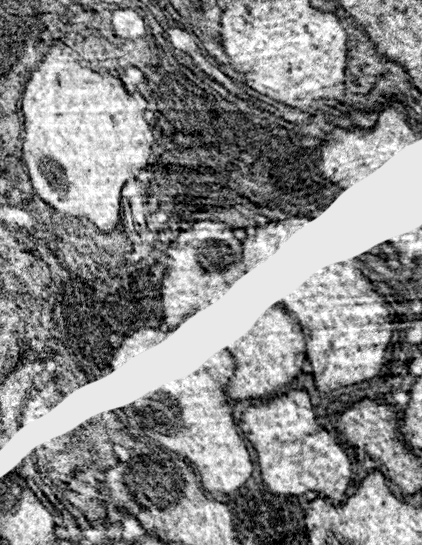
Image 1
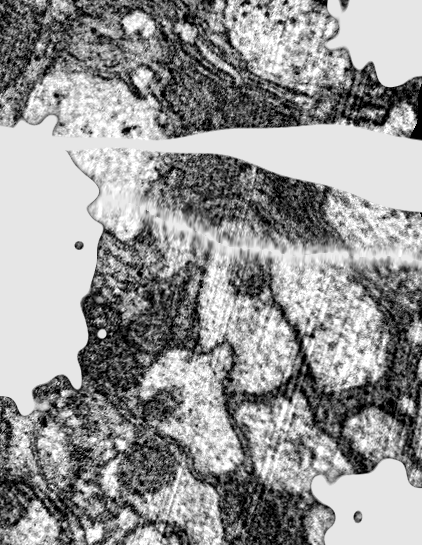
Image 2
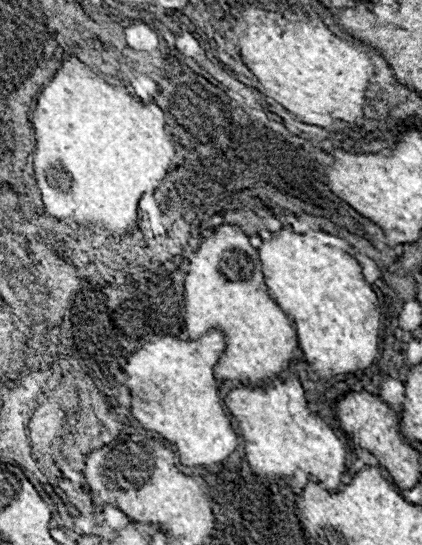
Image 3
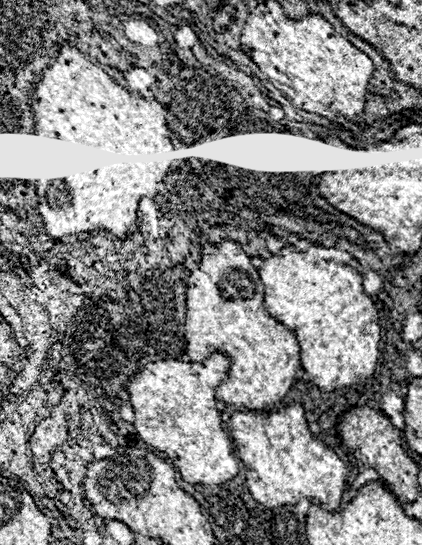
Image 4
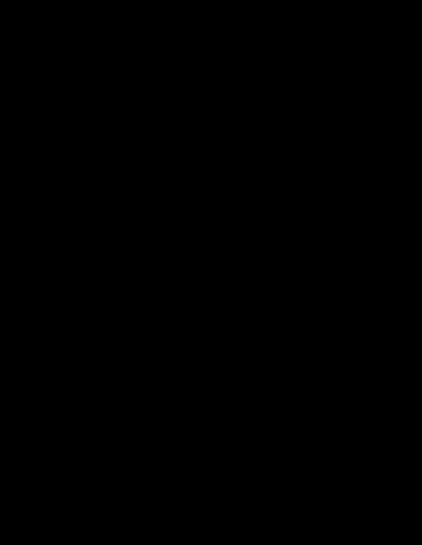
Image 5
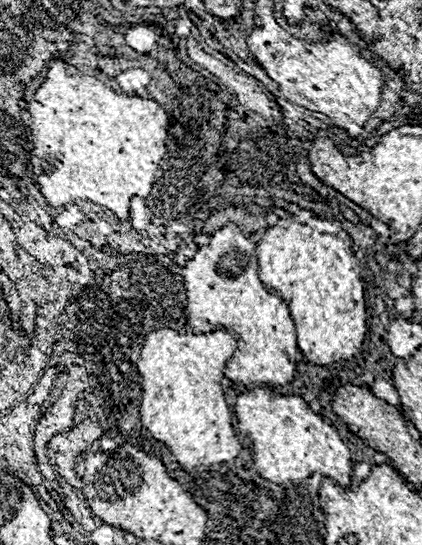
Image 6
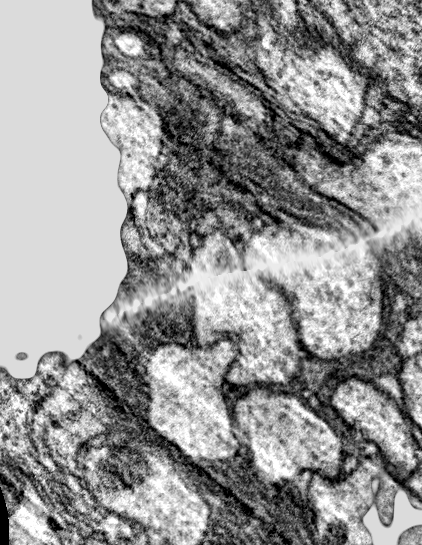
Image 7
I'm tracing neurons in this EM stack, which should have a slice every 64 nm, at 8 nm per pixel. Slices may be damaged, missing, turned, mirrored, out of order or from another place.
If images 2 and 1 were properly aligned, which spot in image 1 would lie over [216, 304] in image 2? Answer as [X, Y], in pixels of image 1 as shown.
[181, 283]

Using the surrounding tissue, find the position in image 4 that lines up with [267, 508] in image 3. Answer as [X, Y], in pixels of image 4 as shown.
[269, 537]

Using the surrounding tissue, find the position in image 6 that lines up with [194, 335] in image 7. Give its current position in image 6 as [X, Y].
[188, 324]

